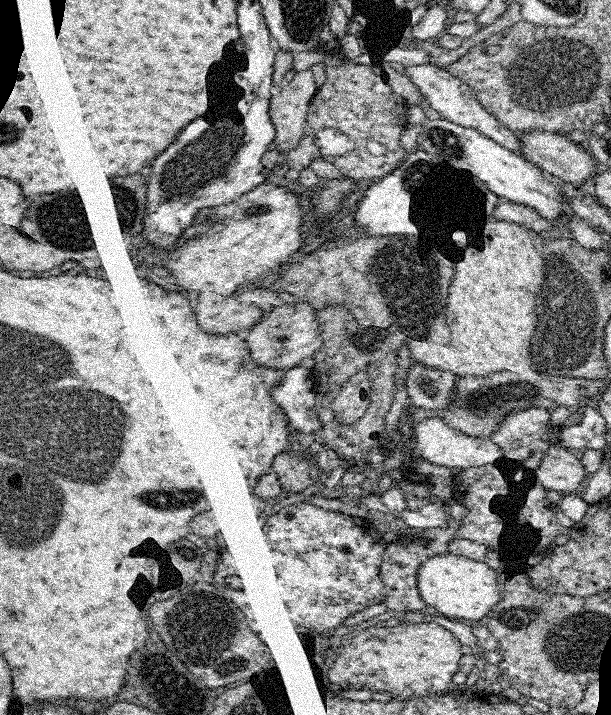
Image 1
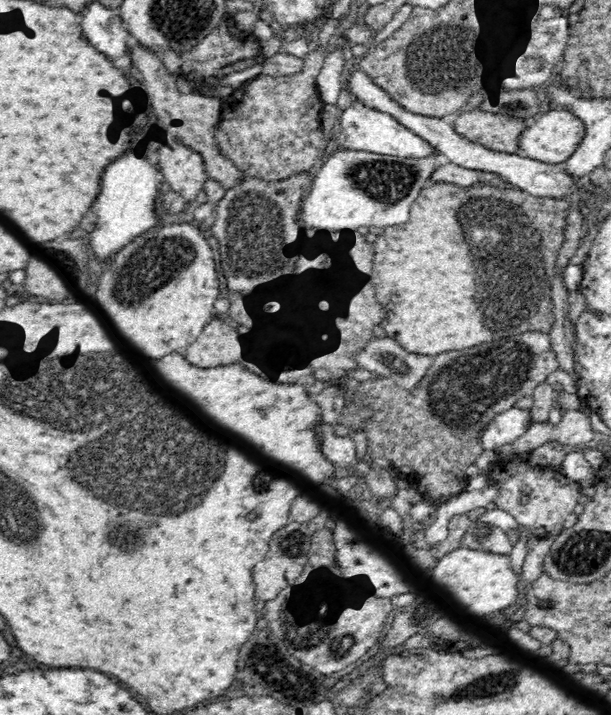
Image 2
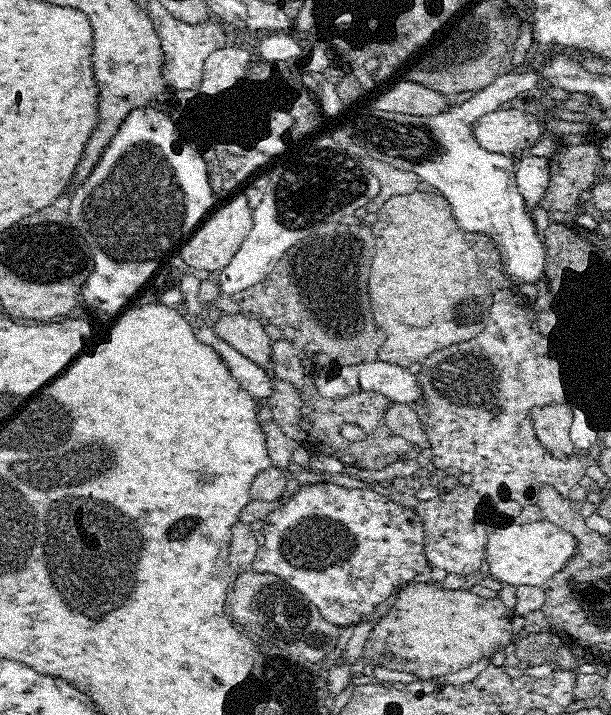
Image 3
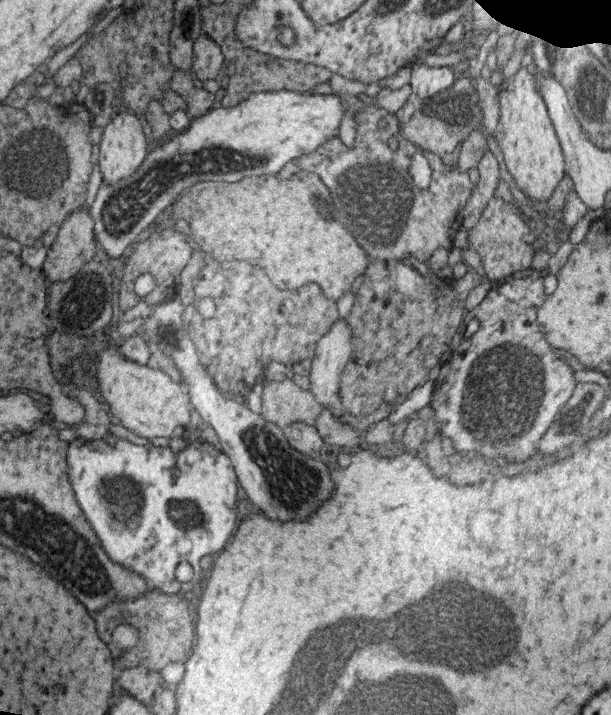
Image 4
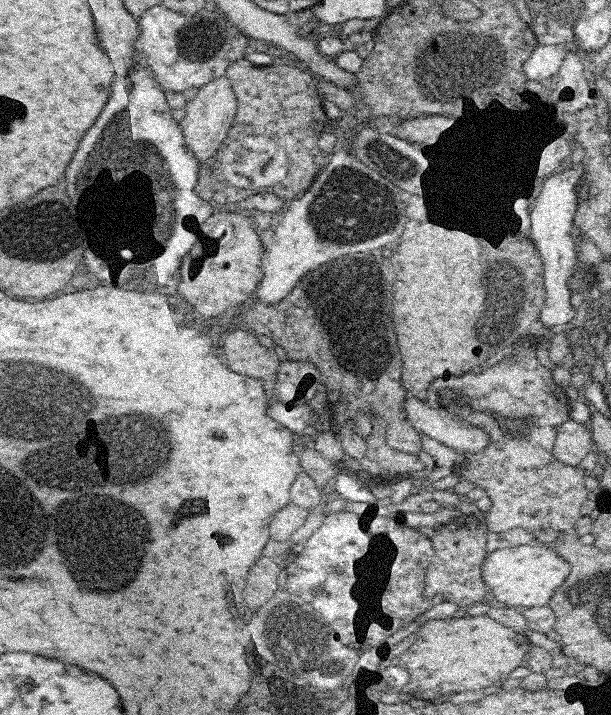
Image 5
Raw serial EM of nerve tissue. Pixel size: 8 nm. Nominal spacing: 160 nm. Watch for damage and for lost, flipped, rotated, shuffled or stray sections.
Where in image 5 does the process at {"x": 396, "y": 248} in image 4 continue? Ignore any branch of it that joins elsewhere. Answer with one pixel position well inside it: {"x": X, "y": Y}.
{"x": 514, "y": 402}

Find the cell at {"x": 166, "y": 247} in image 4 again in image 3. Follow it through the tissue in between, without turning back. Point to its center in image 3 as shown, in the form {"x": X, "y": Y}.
{"x": 392, "y": 183}

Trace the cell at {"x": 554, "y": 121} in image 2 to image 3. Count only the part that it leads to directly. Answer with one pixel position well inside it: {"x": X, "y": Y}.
{"x": 504, "y": 131}

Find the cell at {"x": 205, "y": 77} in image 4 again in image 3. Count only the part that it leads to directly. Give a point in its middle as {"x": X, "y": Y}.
{"x": 609, "y": 194}

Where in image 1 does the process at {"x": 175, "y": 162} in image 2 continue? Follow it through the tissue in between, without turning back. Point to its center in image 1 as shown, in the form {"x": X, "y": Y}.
{"x": 289, "y": 109}

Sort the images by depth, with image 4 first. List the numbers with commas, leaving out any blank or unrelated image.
4, 3, 5, 1, 2

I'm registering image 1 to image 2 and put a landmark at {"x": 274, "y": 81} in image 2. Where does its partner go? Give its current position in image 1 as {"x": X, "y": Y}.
{"x": 364, "y": 83}

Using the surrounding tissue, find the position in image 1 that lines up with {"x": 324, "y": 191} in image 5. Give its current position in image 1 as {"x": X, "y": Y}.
{"x": 396, "y": 178}

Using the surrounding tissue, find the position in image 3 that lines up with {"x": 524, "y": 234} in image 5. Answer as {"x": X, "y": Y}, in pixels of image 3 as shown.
{"x": 510, "y": 207}

